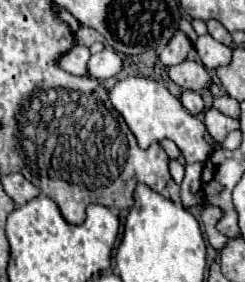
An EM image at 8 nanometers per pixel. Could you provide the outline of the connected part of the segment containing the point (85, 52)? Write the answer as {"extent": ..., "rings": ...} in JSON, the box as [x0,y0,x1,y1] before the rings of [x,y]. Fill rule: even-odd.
{"extent":[63,45,89,77],"rings":[[[75,45],[67,55],[63,55],[63,69],[67,69],[69,73],[77,75],[77,77],[89,77],[89,47],[83,45]]]}

